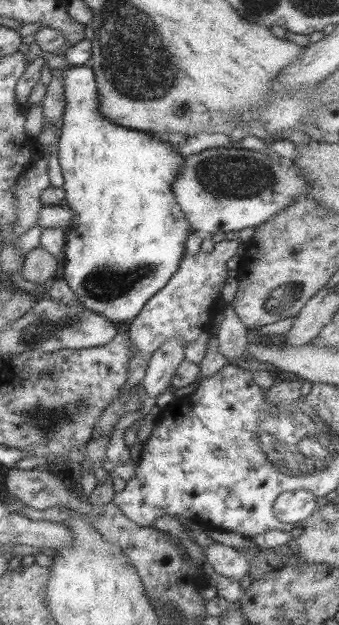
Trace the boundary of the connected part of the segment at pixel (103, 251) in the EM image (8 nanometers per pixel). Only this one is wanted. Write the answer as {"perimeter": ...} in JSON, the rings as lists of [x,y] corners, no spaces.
{"perimeter":[[[89,64],[67,68],[61,84],[65,109],[56,153],[63,178],[64,199],[74,214],[72,223],[64,229],[61,279],[75,294],[81,307],[99,313],[112,324],[131,323],[145,302],[175,273],[185,253],[187,236],[193,231],[171,192],[171,181],[185,157],[175,152],[167,140],[161,141],[103,118],[97,110],[97,84]]]}

